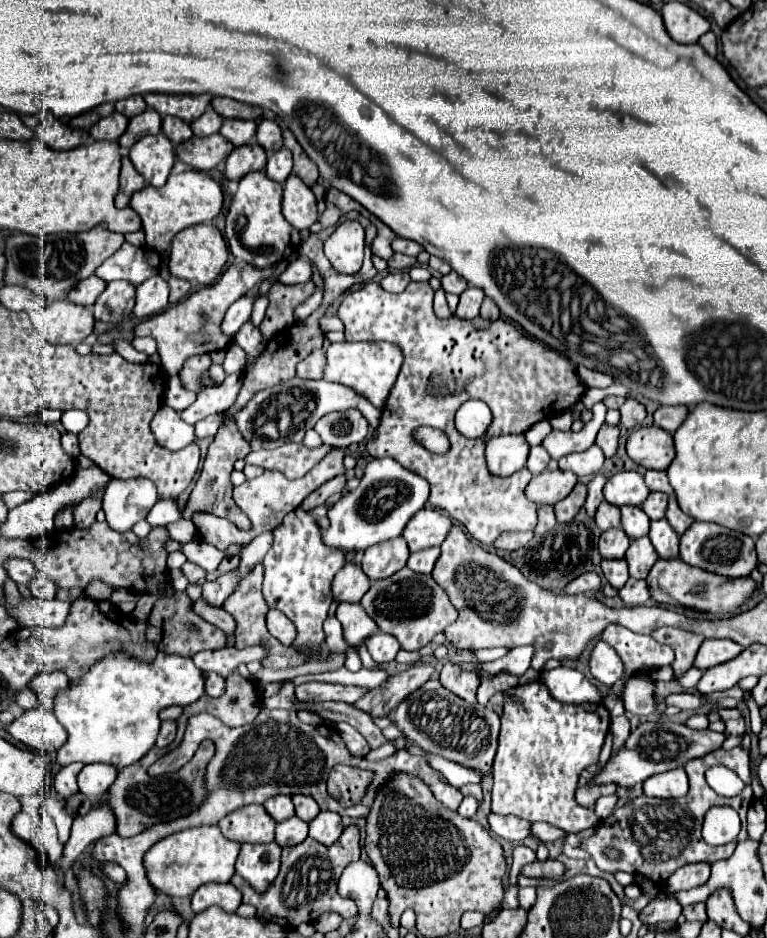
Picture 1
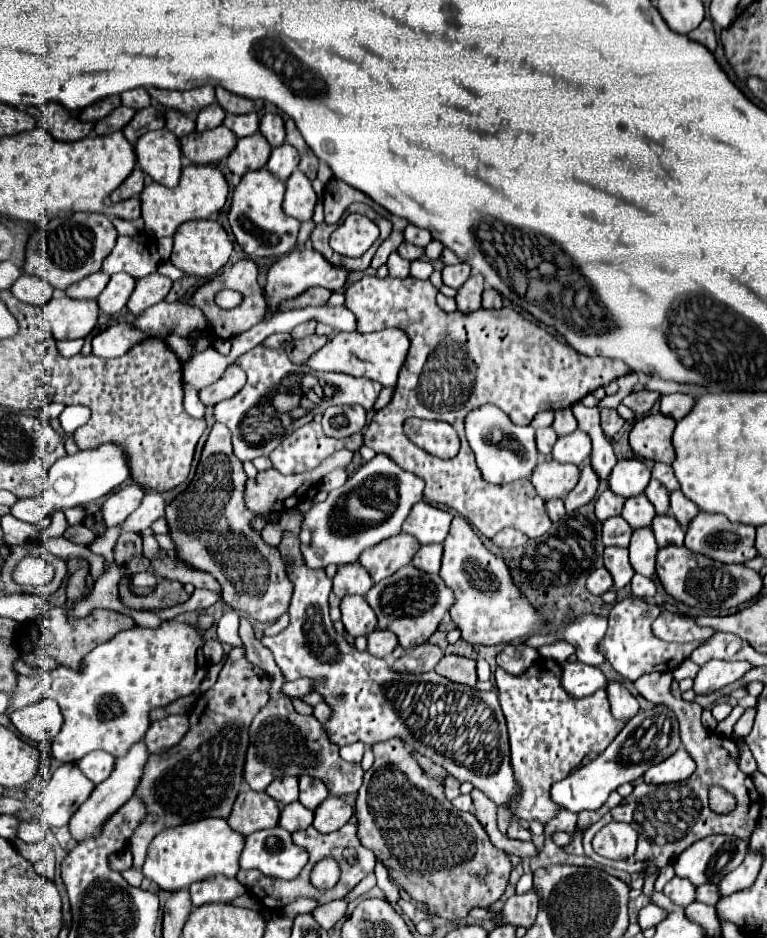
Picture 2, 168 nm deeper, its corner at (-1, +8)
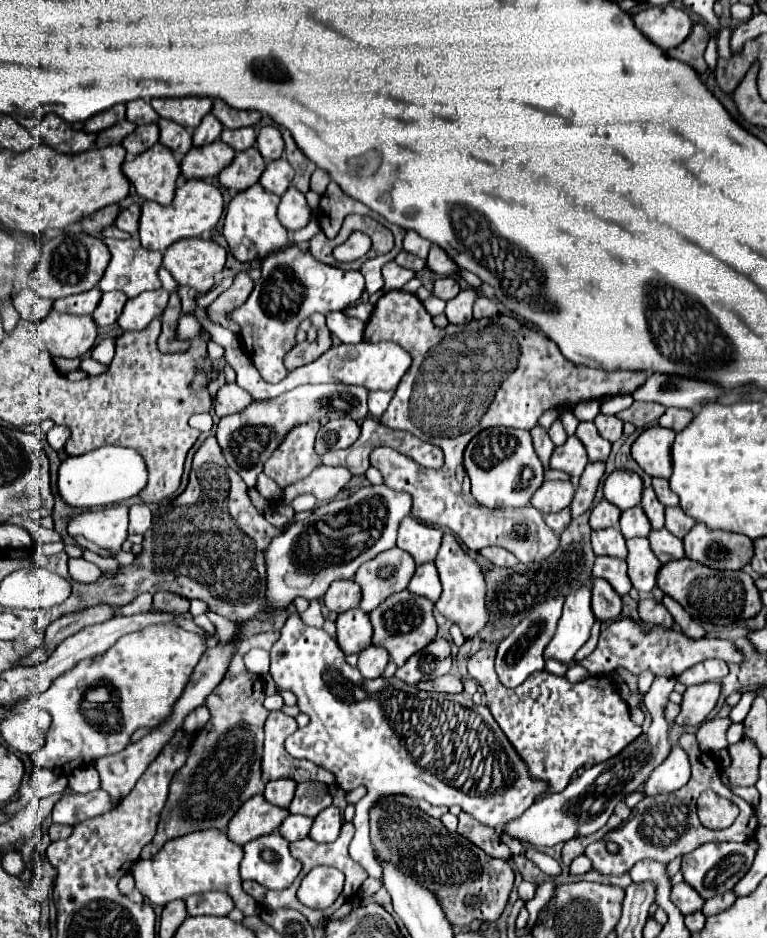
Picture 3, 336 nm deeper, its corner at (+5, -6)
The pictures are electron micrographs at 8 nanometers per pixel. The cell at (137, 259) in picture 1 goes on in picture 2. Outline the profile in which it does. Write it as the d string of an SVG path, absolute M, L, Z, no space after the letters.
M146 235L118 237L116 247L102 263L102 271L106 275L124 271L136 279L142 279L150 273L156 273L158 263L160 263L160 255L154 239Z

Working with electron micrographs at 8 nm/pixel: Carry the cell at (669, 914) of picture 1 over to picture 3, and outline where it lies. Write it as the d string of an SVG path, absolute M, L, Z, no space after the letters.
M678 883L672 887L672 903L682 911L682 915L700 911L704 907L704 899L688 883Z

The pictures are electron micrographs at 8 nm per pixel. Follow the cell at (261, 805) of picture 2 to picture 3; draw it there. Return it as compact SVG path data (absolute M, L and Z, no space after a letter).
M254 795L254 799L246 801L240 811L230 819L228 839L238 845L246 845L256 837L274 833L286 817L288 809L266 803L264 795Z

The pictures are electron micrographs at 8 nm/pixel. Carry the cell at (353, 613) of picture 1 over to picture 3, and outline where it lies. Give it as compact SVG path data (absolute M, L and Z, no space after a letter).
M362 609L340 613L336 619L336 631L336 641L346 655L360 653L368 645L372 645L372 625L368 613L364 613Z

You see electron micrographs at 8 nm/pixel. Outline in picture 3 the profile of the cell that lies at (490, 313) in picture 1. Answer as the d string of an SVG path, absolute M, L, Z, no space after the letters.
M478 297L474 303L474 319L482 319L482 317L496 317L498 309L496 303L492 299L486 297Z

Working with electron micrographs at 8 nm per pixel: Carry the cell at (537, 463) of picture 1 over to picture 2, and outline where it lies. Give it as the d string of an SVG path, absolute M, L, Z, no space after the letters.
M546 427L546 429L538 429L536 431L536 445L538 445L538 453L540 455L550 455L552 453L552 447L554 447L554 443L556 443L556 433L550 429L550 427Z

